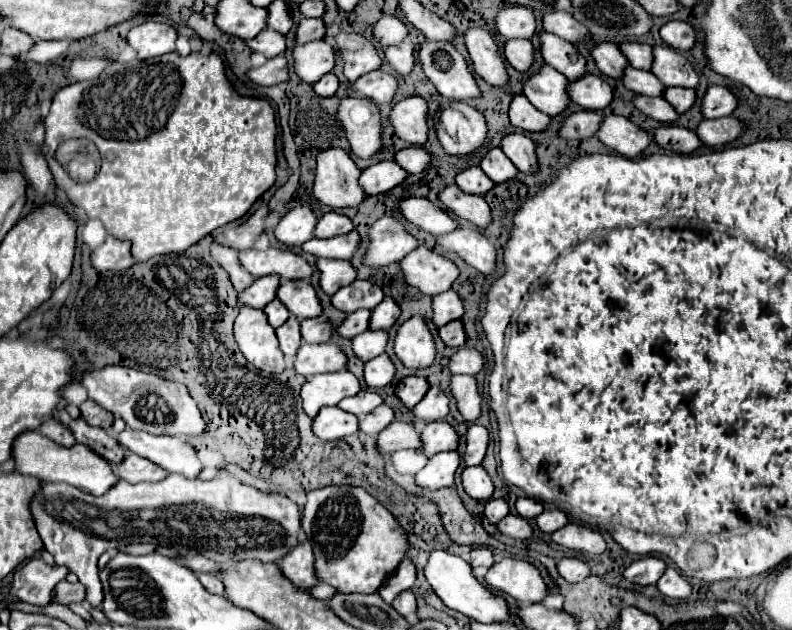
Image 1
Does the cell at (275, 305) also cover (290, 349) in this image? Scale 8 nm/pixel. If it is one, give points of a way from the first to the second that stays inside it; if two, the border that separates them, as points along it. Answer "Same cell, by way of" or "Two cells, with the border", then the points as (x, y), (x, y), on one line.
Two cells, with the border (275, 329), (282, 326), (282, 324), (284, 324), (284, 322), (286, 322), (286, 320), (288, 320), (288, 318), (291, 315)

